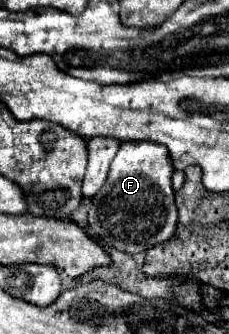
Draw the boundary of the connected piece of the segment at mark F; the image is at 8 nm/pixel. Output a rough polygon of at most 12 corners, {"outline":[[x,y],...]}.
{"outline":[[121,143],[89,233],[143,253],[175,233],[169,151]]}

